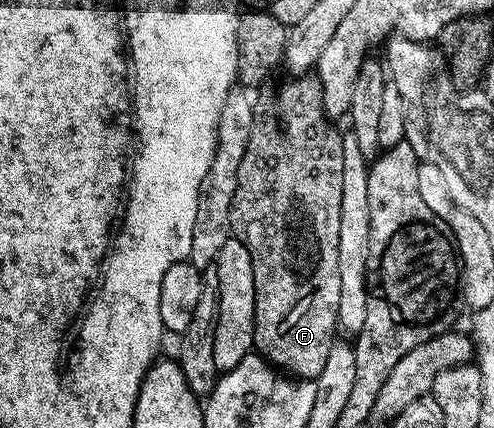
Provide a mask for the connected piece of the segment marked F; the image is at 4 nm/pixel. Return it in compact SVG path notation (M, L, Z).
M308 73L306 75L298 75L296 77L286 78L286 83L274 93L273 99L269 99L265 103L265 108L260 108L259 114L254 118L253 128L251 129L251 137L247 141L247 149L243 153L243 161L239 161L239 177L235 185L235 197L233 198L233 208L231 209L231 217L229 218L229 226L232 234L240 239L242 243L247 245L247 249L251 253L251 265L255 273L255 329L253 330L253 346L259 352L262 359L268 361L272 366L280 369L282 372L288 373L290 376L296 377L302 381L315 381L319 377L319 373L323 373L323 365L327 362L327 353L331 353L335 342L335 336L338 334L337 318L339 317L339 205L343 205L343 141L341 140L342 132L336 131L332 127L330 120L325 114L325 106L323 105L323 88L321 82L317 80L316 74Z

